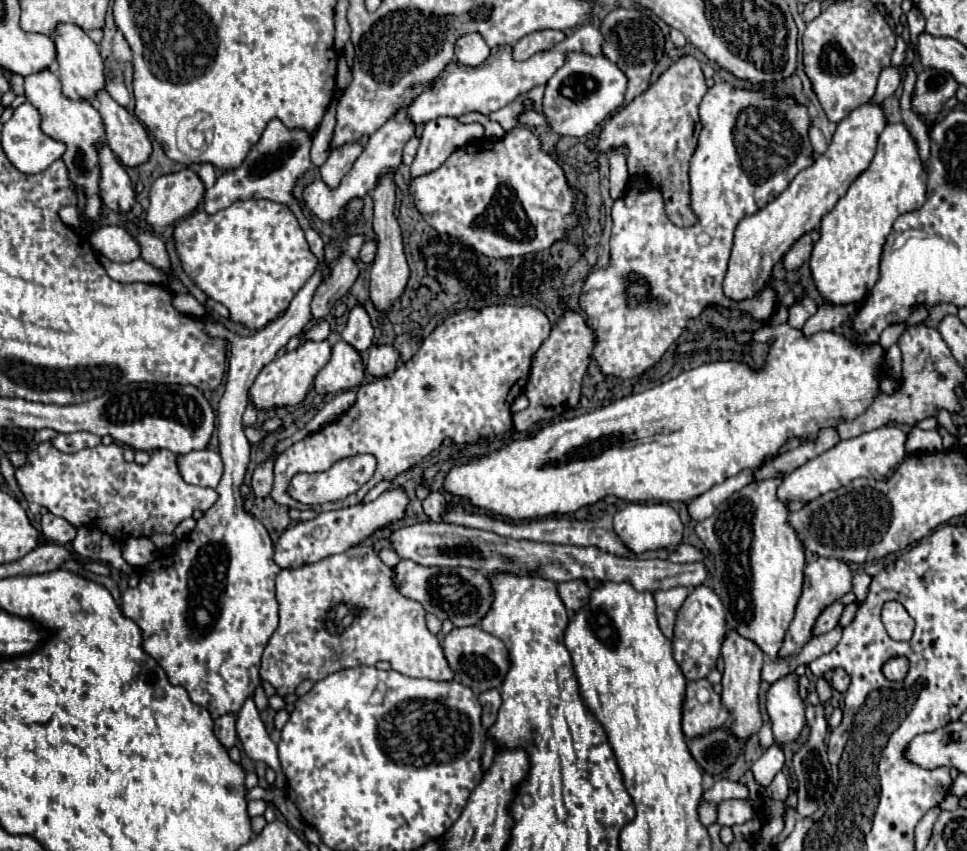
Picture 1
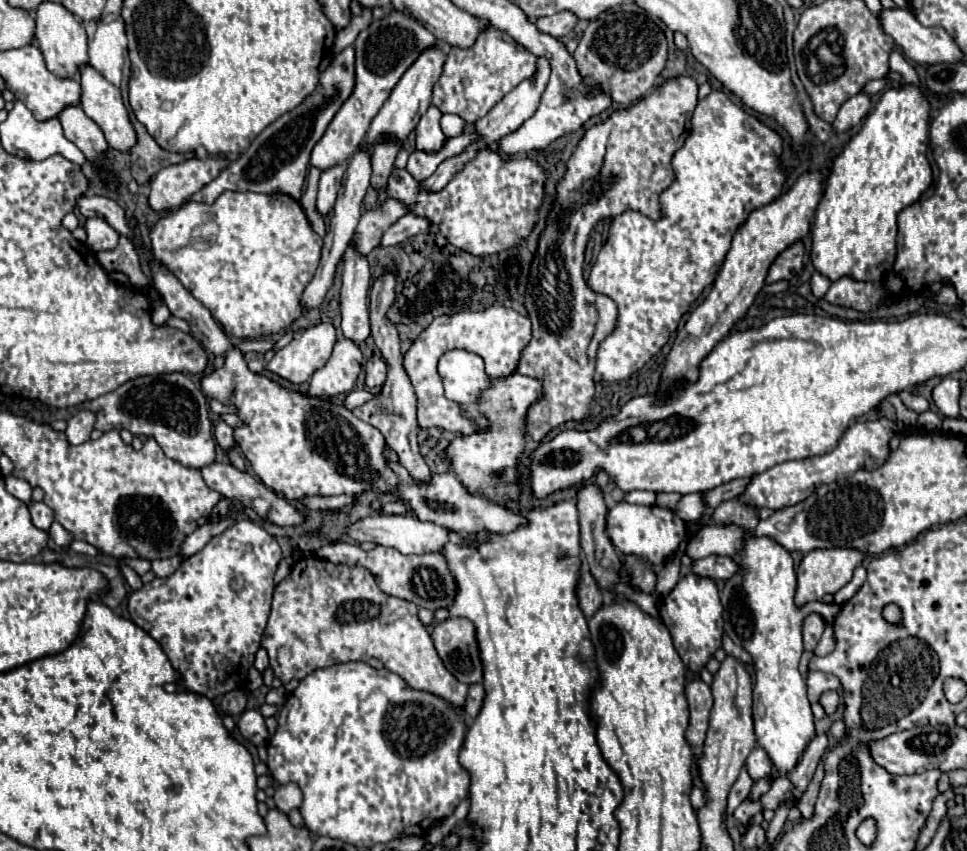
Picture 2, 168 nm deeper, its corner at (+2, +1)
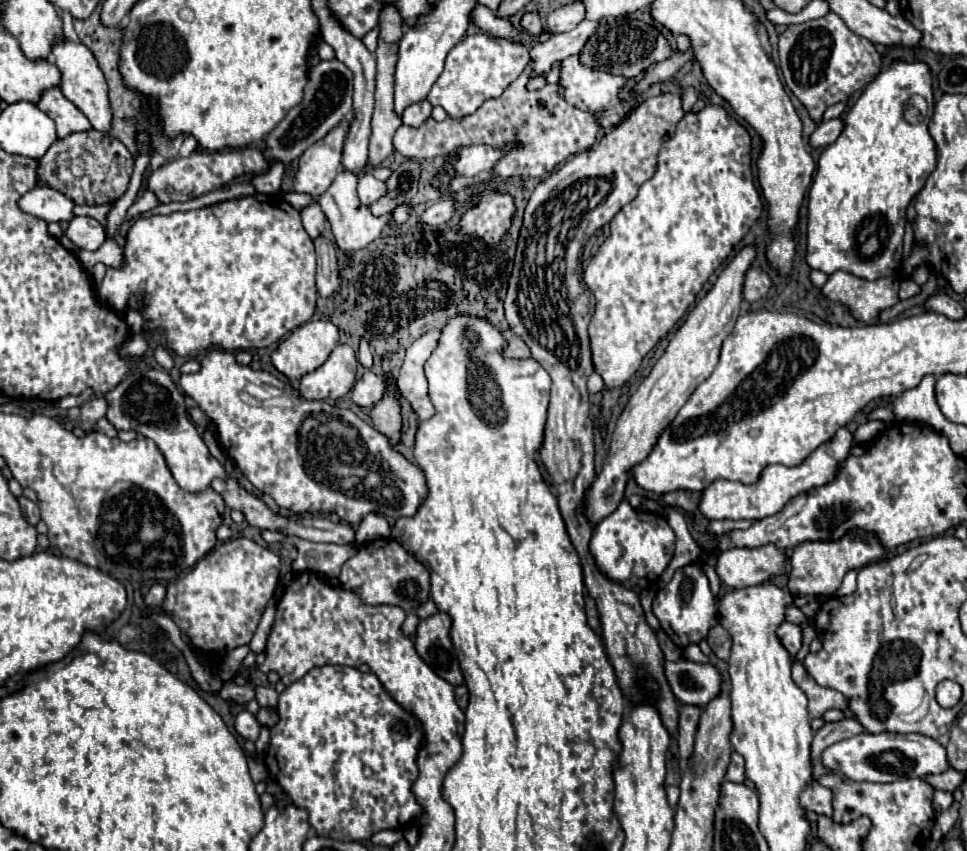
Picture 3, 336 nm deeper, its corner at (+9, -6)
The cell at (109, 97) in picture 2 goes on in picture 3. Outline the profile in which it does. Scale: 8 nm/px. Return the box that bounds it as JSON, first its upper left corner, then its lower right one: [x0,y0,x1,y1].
[50,37,110,133]

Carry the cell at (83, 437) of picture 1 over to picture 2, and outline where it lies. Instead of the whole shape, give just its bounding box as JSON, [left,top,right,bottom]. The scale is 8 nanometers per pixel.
[65,410,95,444]

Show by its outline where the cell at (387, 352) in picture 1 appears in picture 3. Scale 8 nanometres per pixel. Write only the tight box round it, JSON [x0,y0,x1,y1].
[352,371,384,407]

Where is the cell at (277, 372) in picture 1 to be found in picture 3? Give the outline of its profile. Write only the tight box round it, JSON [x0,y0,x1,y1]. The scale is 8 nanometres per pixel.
[272,321,340,379]

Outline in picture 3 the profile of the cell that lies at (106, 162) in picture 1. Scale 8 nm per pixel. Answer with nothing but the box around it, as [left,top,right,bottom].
[36,87,92,139]

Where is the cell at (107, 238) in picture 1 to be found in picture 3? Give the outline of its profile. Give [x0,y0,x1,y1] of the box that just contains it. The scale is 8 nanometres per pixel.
[64,217,106,251]

